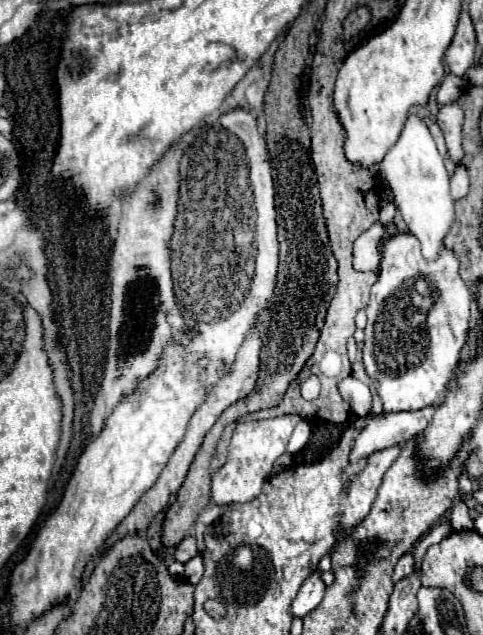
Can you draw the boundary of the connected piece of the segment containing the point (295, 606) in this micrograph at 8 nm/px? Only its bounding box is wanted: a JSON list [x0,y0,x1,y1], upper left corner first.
[291,551,333,617]

